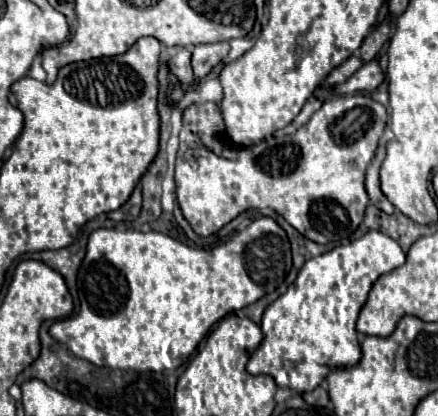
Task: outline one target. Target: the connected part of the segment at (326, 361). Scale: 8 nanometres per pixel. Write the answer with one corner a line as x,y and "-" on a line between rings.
366,231
348,245
308,259
288,291
266,307
260,323
264,341
250,355
248,373
272,375
278,387
306,393
316,389
332,369
356,365
362,357
356,319
368,291
380,275
400,267
404,261
406,253
400,245
380,231

